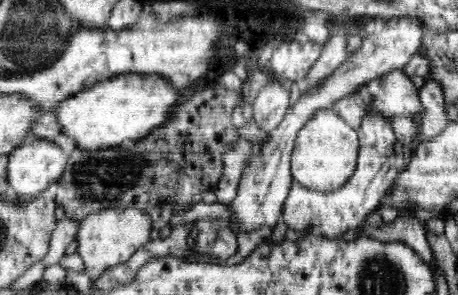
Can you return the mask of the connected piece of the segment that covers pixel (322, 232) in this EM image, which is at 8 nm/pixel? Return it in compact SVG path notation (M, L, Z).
M375 112L367 113L356 131L359 136L357 167L348 182L330 192L314 192L294 182L281 212L281 221L286 228L298 232L309 228L313 234L331 240L346 237L348 232L363 224L375 210L379 200L390 190L398 174L398 168L394 165L394 144L397 140L387 118L378 116Z

